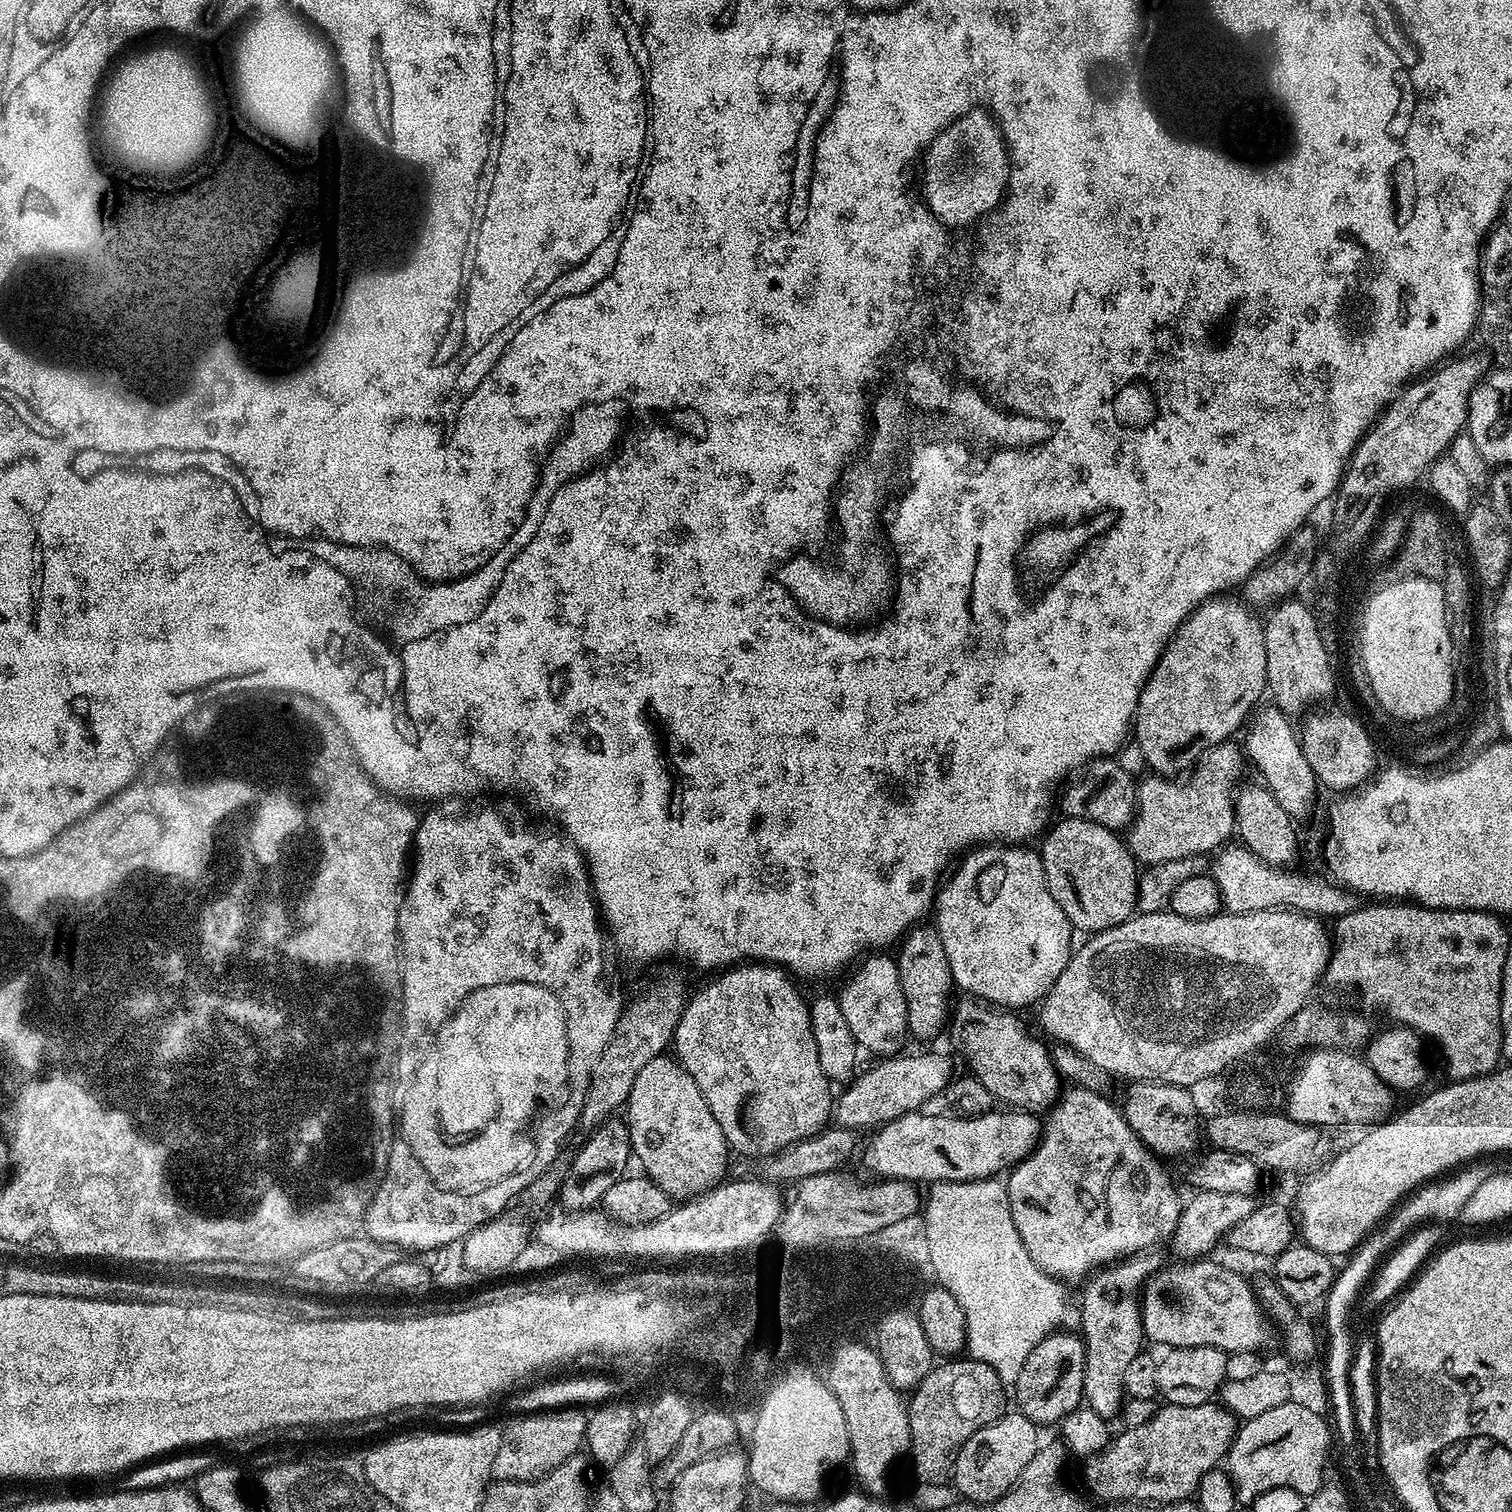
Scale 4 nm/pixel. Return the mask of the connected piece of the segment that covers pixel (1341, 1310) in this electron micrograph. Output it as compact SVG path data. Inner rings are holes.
M1488 1162L1469 1163L1467 1166L1461 1167L1455 1174L1449 1175L1443 1182L1417 1188L1415 1192L1401 1200L1383 1222L1368 1233L1368 1236L1356 1247L1356 1251L1343 1261L1344 1268L1342 1264L1336 1273L1336 1279L1332 1281L1332 1288L1328 1291L1326 1303L1323 1305L1323 1307L1325 1306L1323 1323L1326 1326L1350 1328L1348 1311L1351 1310L1356 1295L1360 1291L1361 1295L1369 1281L1376 1276L1378 1262L1383 1261L1389 1253L1395 1251L1408 1236L1413 1234L1416 1228L1433 1222L1444 1222L1447 1216L1459 1217L1460 1211L1469 1201L1474 1190L1494 1173L1494 1168L1484 1163Z

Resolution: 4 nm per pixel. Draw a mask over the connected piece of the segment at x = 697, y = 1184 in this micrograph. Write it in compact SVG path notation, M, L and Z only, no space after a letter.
M663 1054L651 1058L650 1062L634 1079L626 1105L626 1123L630 1130L632 1154L635 1163L640 1163L643 1175L649 1176L673 1201L687 1202L702 1196L725 1179L724 1171L728 1168L730 1149L722 1134L722 1126L718 1126L718 1118L710 1114L710 1106L706 1106L706 1098L702 1098L702 1090L698 1090L698 1082L690 1076L675 1055Z

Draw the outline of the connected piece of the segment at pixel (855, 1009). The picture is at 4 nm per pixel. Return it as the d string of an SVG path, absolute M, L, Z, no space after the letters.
M888 954L865 955L847 976L848 981L845 982L844 989L838 992L838 999L846 1023L850 1025L850 1034L854 1034L857 1045L863 1051L865 1048L866 1051L873 1052L876 1058L897 1055L910 1033L906 994L902 994L902 982L895 959L891 955L888 957Z

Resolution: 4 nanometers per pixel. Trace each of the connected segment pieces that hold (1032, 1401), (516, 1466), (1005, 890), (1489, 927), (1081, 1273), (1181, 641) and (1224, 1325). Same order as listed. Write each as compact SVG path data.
M1064 1331L1050 1333L1030 1350L1030 1358L1026 1358L1026 1366L1022 1366L1022 1374L1018 1374L1014 1385L1015 1407L1037 1426L1059 1425L1075 1408L1081 1407L1084 1399L1084 1341L1075 1331Z
M579 1407L524 1414L500 1433L498 1454L494 1454L492 1476L496 1480L533 1480L546 1475L554 1466L577 1455L584 1444L587 1415Z
M988 842L971 849L959 861L960 868L953 867L952 877L950 872L939 885L934 901L934 927L940 934L950 962L953 985L961 993L977 1000L987 1000L989 1004L1005 1010L1020 1010L1016 1008L1043 1001L1062 970L1066 970L1074 951L1072 924L1062 906L1054 902L1054 894L1050 894L1039 851L1028 847L1032 846L1021 846L1016 842Z
M1372 902L1369 908L1363 908L1363 906L1357 906L1352 911L1345 914L1345 916L1335 917L1334 924L1336 929L1333 927L1330 932L1331 948L1330 955L1328 957L1328 967L1324 969L1322 980L1323 983L1328 983L1330 987L1336 992L1341 992L1344 996L1357 996L1360 999L1360 1004L1364 1008L1377 1008L1384 1016L1389 1016L1393 1025L1402 1028L1412 1028L1413 1031L1417 1032L1421 1038L1425 1041L1433 1040L1434 1043L1440 1047L1440 1056L1444 1059L1444 1068L1448 1071L1447 1079L1453 1080L1469 1080L1475 1076L1485 1076L1488 1072L1497 1071L1498 1065L1502 1060L1502 1053L1500 1051L1500 991L1502 990L1502 978L1504 977L1504 963L1506 962L1506 954L1510 950L1510 944L1508 944L1508 928L1503 919L1495 912L1474 912L1471 910L1449 910L1446 908L1426 908L1415 902Z
M1069 1087L1047 1113L1047 1116L1049 1115L1048 1121L1046 1119L1043 1121L1042 1135L1040 1143L1036 1146L1036 1151L1030 1153L1026 1159L1021 1160L1006 1176L1008 1197L1010 1198L1010 1214L1014 1218L1014 1226L1022 1238L1030 1258L1034 1258L1036 1265L1046 1275L1052 1276L1055 1280L1061 1282L1080 1279L1080 1281L1083 1281L1089 1273L1101 1266L1107 1266L1115 1261L1124 1259L1126 1256L1132 1256L1136 1252L1155 1249L1155 1244L1160 1244L1163 1240L1165 1243L1171 1237L1172 1231L1178 1226L1182 1196L1180 1200L1175 1186L1172 1185L1171 1180L1164 1173L1163 1166L1160 1165L1163 1163L1140 1141L1138 1134L1134 1134L1134 1130L1130 1130L1123 1111L1117 1105L1115 1108L1107 1100L1108 1098L1107 1095L1091 1092L1085 1088Z
M1232 594L1213 596L1198 605L1198 607L1188 615L1188 619L1182 621L1180 629L1178 629L1178 631L1172 635L1172 639L1168 641L1168 645L1165 646L1164 652L1160 656L1160 661L1156 664L1156 669L1148 675L1148 683L1145 684L1142 694L1140 695L1134 721L1134 740L1138 746L1142 748L1147 767L1151 769L1153 773L1169 778L1176 778L1181 774L1187 773L1189 769L1195 765L1196 761L1200 759L1200 755L1202 755L1206 749L1213 748L1215 744L1220 744L1223 740L1235 737L1237 735L1235 732L1238 731L1237 733L1239 733L1241 731L1242 725L1249 719L1250 713L1261 703L1261 701L1259 702L1260 695L1265 695L1268 686L1268 675L1266 674L1266 642L1264 641L1264 625L1261 617L1258 618L1255 615L1259 616L1243 599L1237 598L1237 600L1235 600Z
M1212 1258L1172 1262L1169 1268L1161 1267L1148 1277L1139 1301L1145 1337L1164 1344L1165 1349L1206 1346L1227 1353L1260 1352L1272 1336L1253 1285L1248 1285L1238 1273L1215 1264Z

